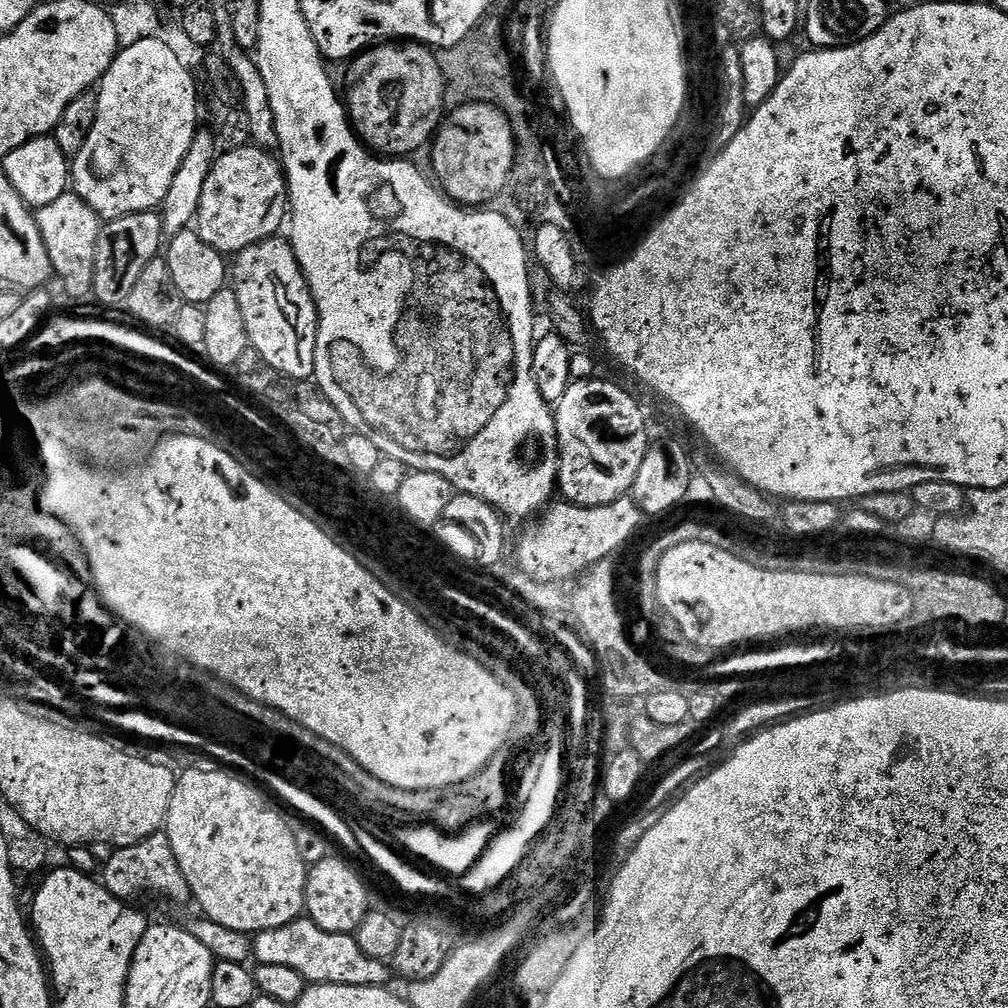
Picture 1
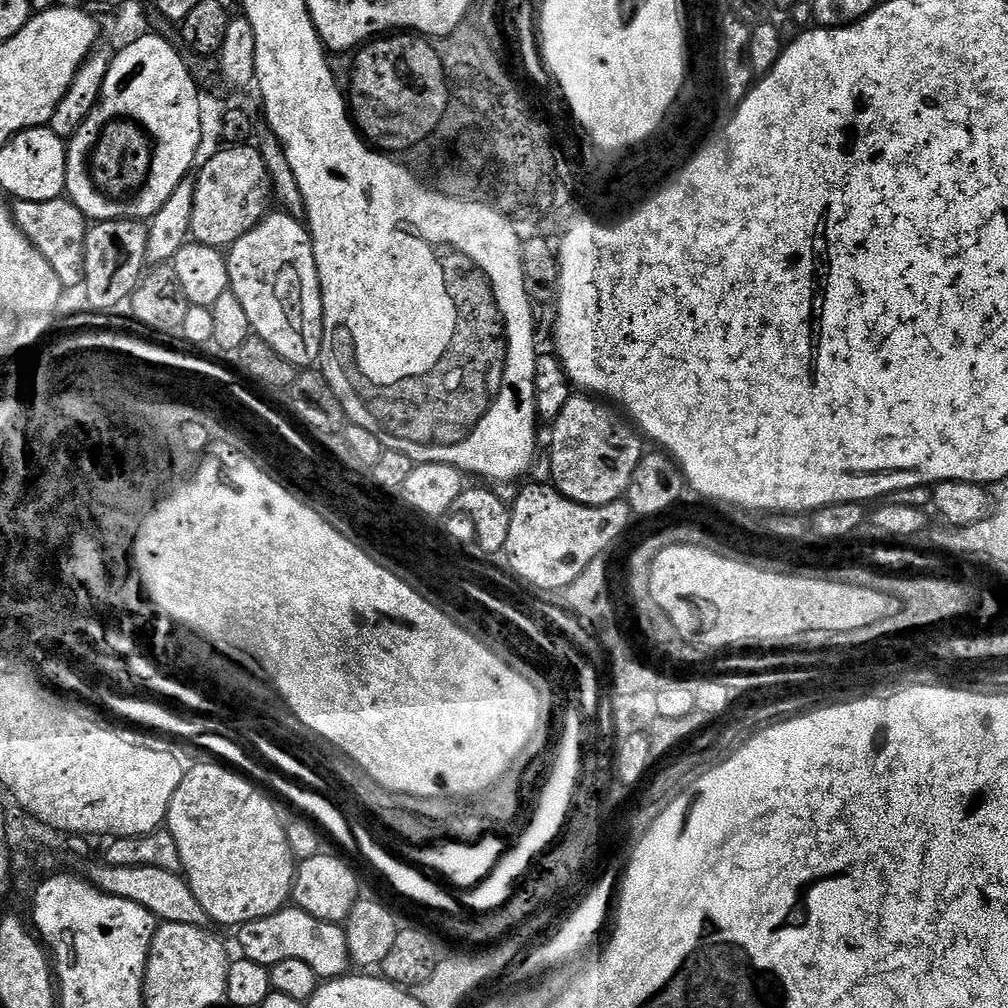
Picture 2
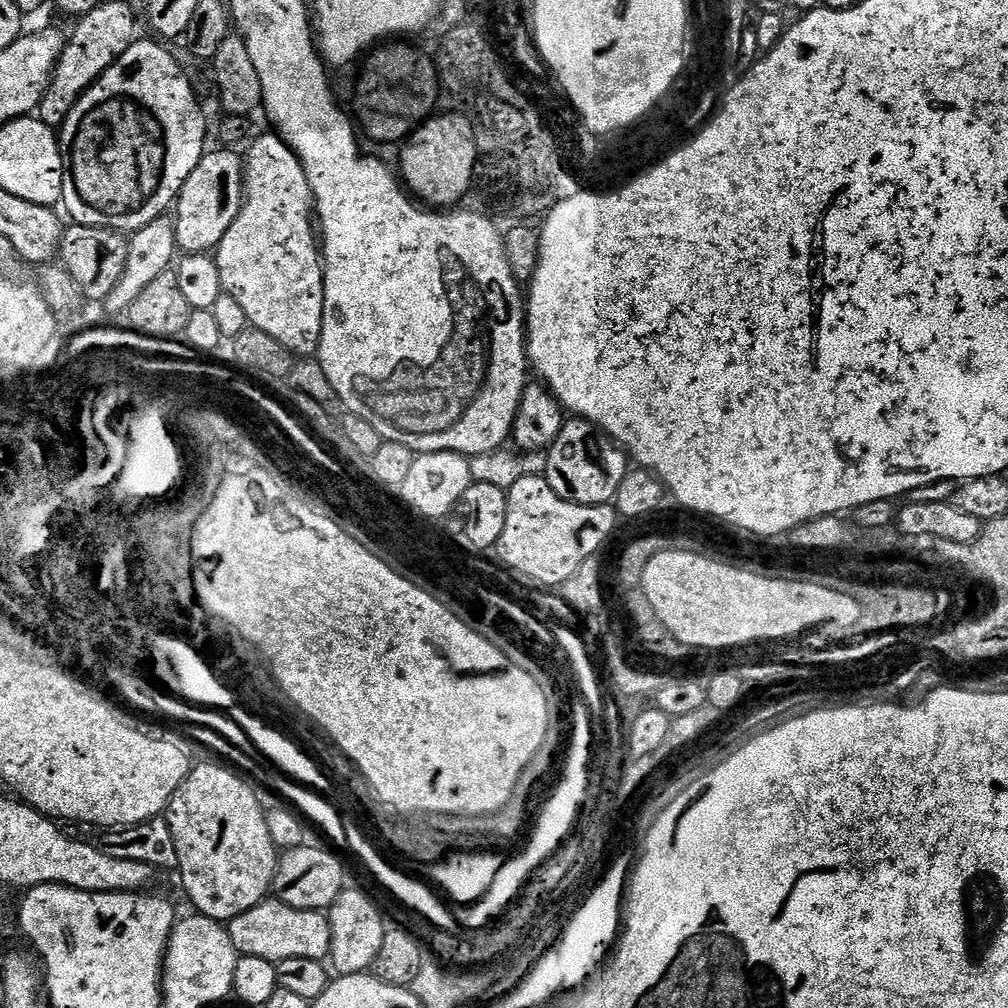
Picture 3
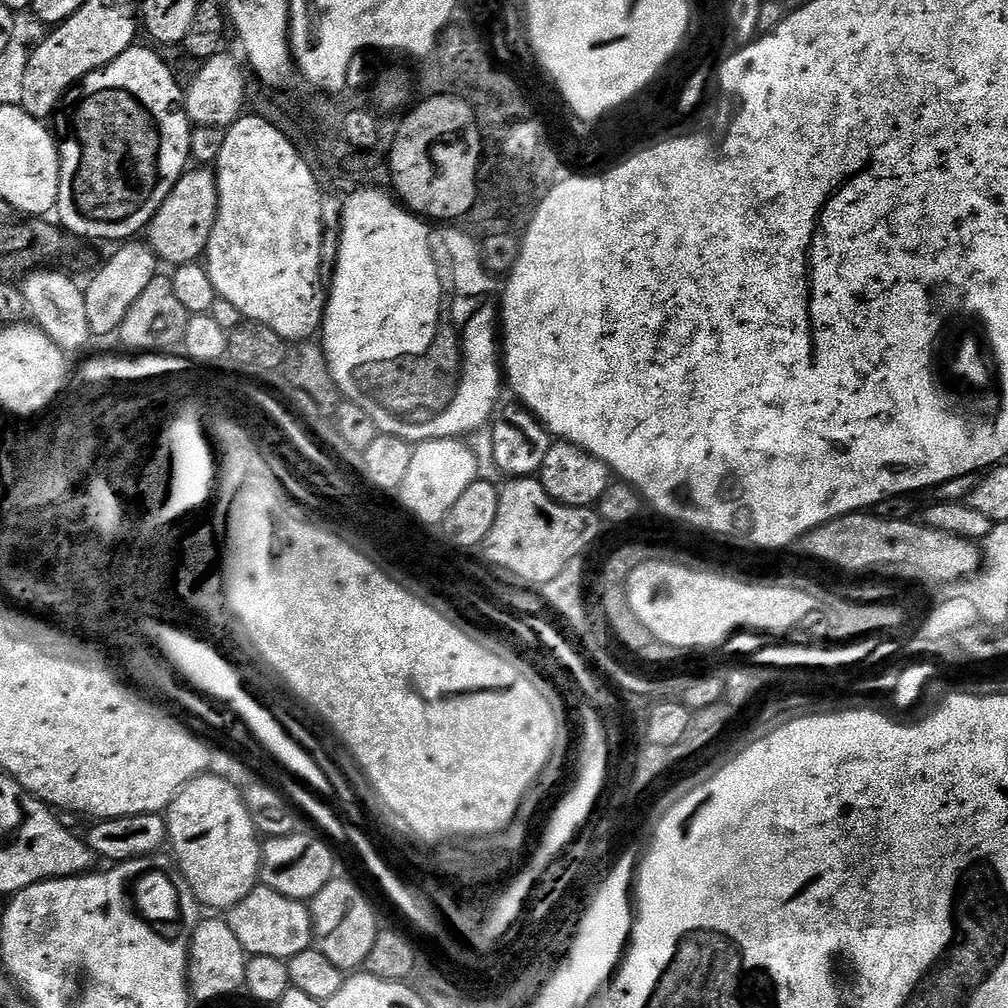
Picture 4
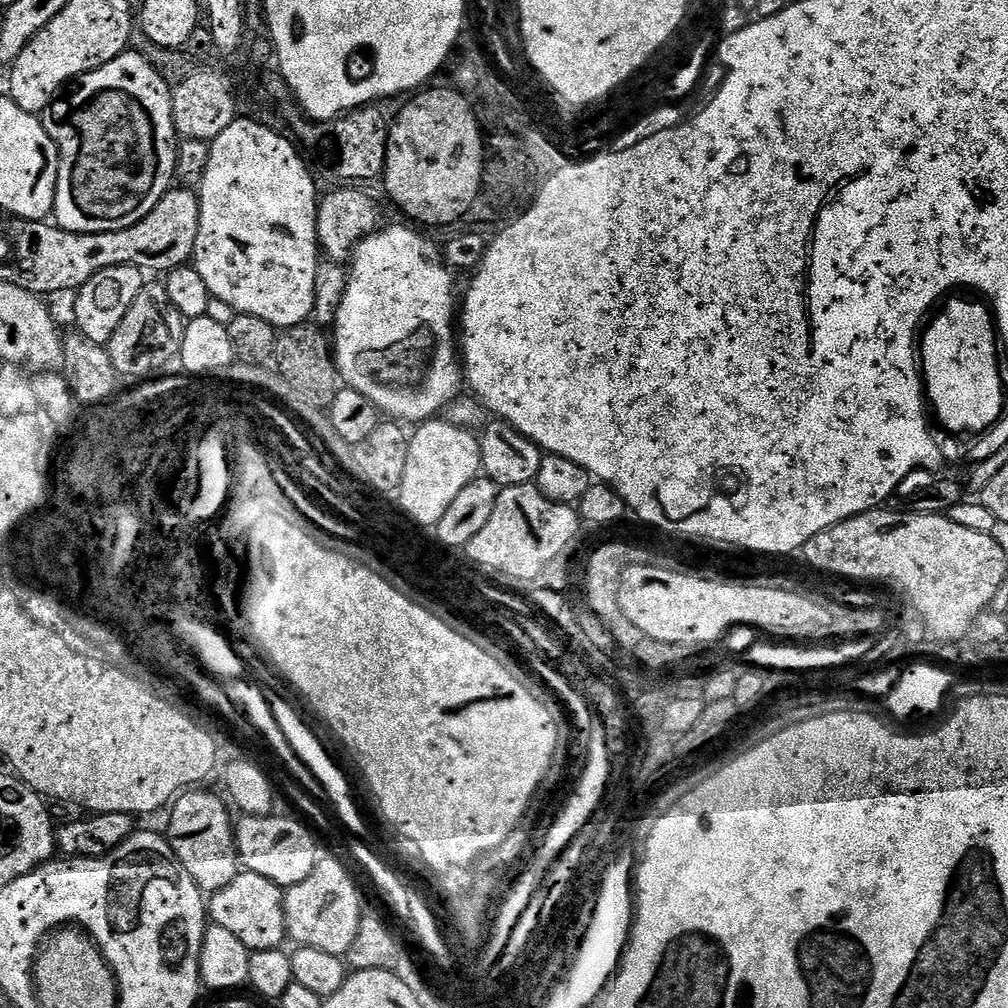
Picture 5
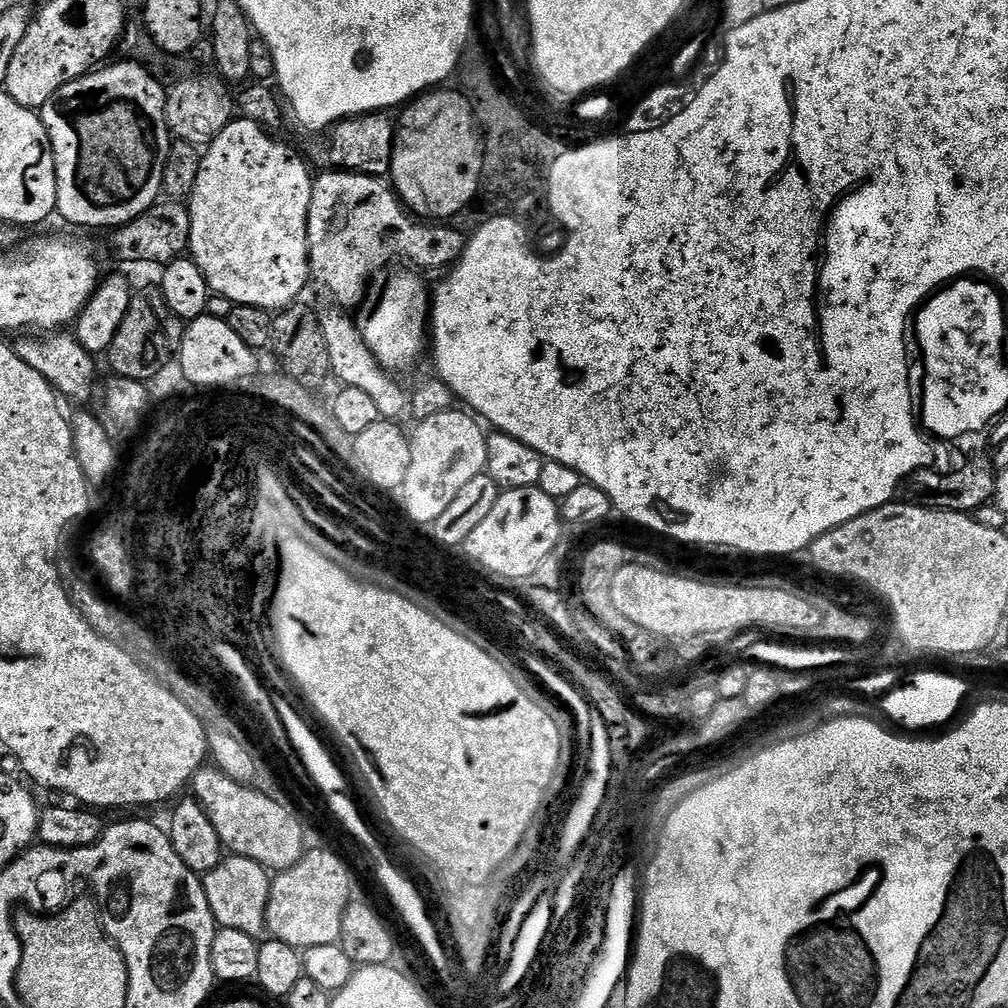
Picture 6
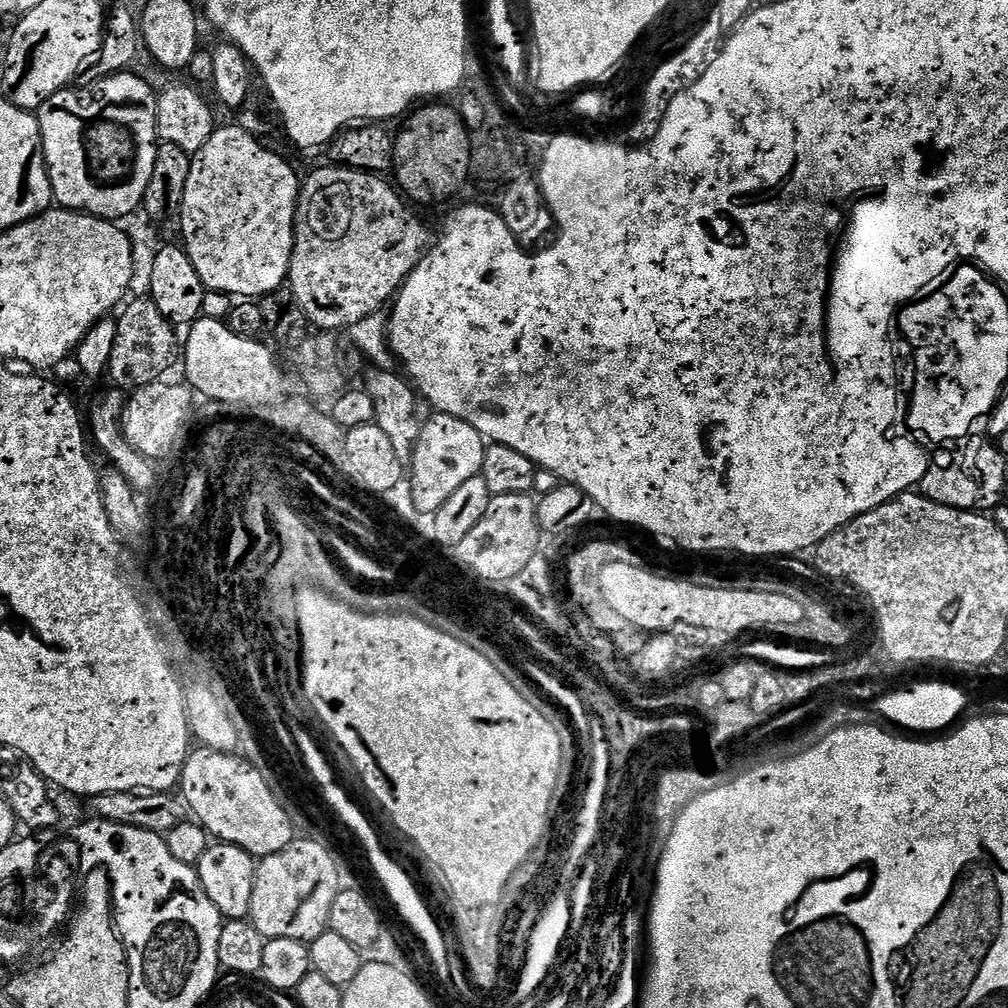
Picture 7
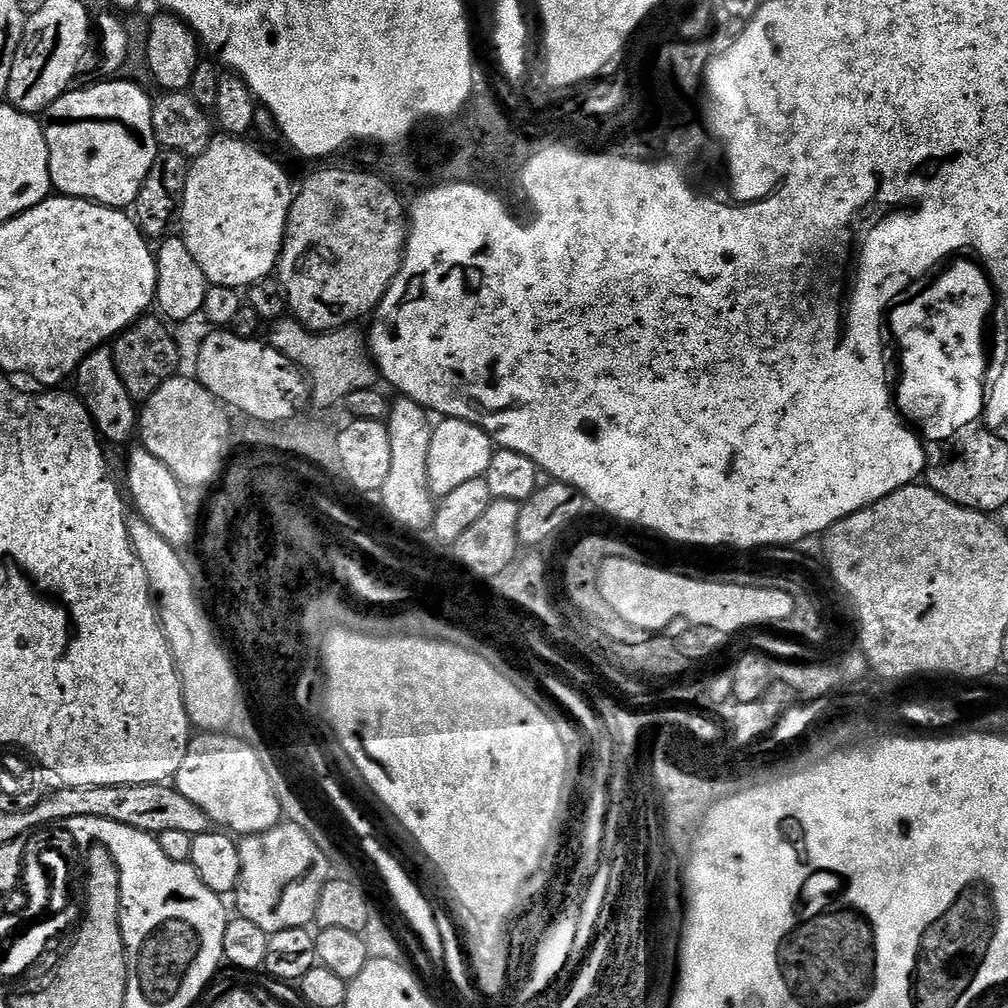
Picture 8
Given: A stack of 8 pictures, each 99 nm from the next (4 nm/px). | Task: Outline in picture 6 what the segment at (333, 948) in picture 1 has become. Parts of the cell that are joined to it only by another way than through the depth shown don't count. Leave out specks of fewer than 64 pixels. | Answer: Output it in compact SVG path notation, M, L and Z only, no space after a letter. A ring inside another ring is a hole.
M225 855L220 861L220 865L214 870L203 873L202 883L206 902L210 902L210 910L214 914L217 925L220 928L229 928L230 930L242 930L242 934L260 938L266 932L266 906L270 898L270 886L272 885L272 876L269 869L264 868L258 862L254 862L245 856Z

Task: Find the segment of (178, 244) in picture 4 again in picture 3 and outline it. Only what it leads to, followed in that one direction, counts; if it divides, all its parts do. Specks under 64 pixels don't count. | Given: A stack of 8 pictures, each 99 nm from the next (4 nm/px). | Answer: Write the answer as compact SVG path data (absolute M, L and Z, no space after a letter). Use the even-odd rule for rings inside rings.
M236 150L205 151L174 205L176 246L184 254L208 254L222 242L244 205L244 160Z

